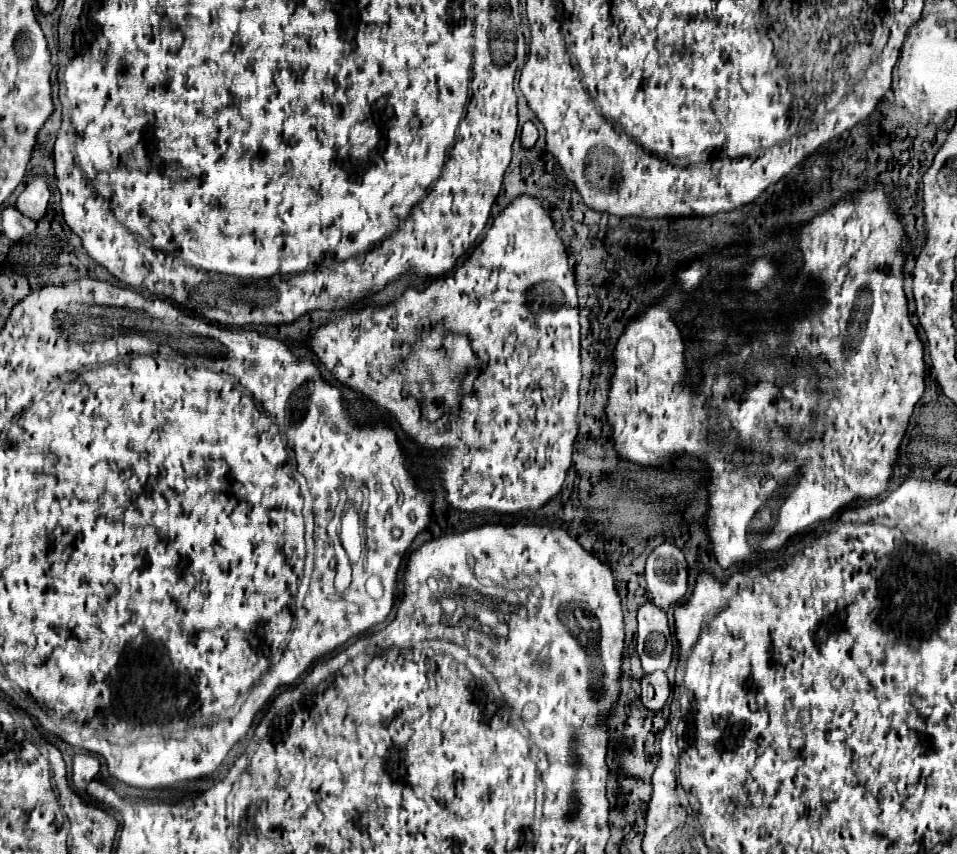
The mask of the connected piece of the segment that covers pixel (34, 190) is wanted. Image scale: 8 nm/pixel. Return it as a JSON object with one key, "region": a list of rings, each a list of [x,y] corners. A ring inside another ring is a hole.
{"region":[[[36,178],[36,180],[28,182],[26,190],[18,196],[16,208],[18,208],[24,216],[30,216],[30,218],[34,218],[34,220],[40,220],[40,218],[46,214],[48,200],[50,200],[48,184],[46,184],[42,178]]]}

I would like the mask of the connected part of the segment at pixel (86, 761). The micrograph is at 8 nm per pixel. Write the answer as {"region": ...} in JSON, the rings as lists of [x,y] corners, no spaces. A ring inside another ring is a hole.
{"region":[[[80,754],[74,756],[74,768],[72,768],[72,782],[76,788],[86,788],[90,780],[98,774],[100,762],[96,756],[90,754]]]}

